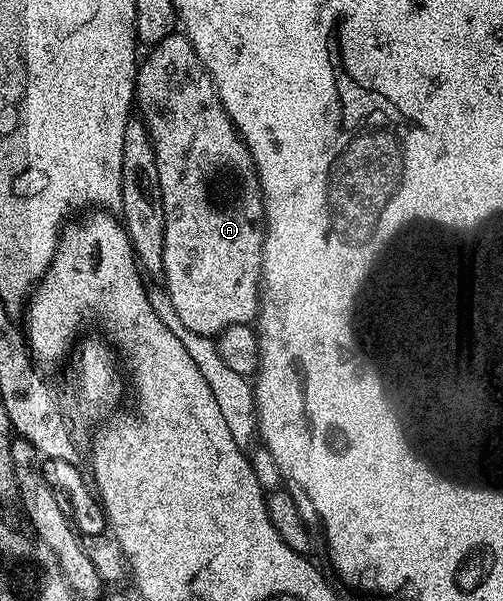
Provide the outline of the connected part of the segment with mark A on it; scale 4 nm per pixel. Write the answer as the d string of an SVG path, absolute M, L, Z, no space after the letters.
M175 33L164 37L164 41L153 44L149 48L150 56L143 58L138 63L138 76L134 82L134 97L136 100L137 114L145 121L150 129L150 140L154 143L156 153L156 169L160 173L160 189L164 201L164 269L162 275L166 279L164 294L170 299L172 309L176 309L176 317L180 317L180 325L197 335L216 337L224 329L241 323L253 324L258 317L258 304L260 302L260 288L262 285L262 250L266 236L266 202L262 200L262 186L258 180L258 170L250 156L246 143L235 129L234 122L228 117L224 105L214 88L212 77L208 69L196 57L196 49L188 41L188 37Z

